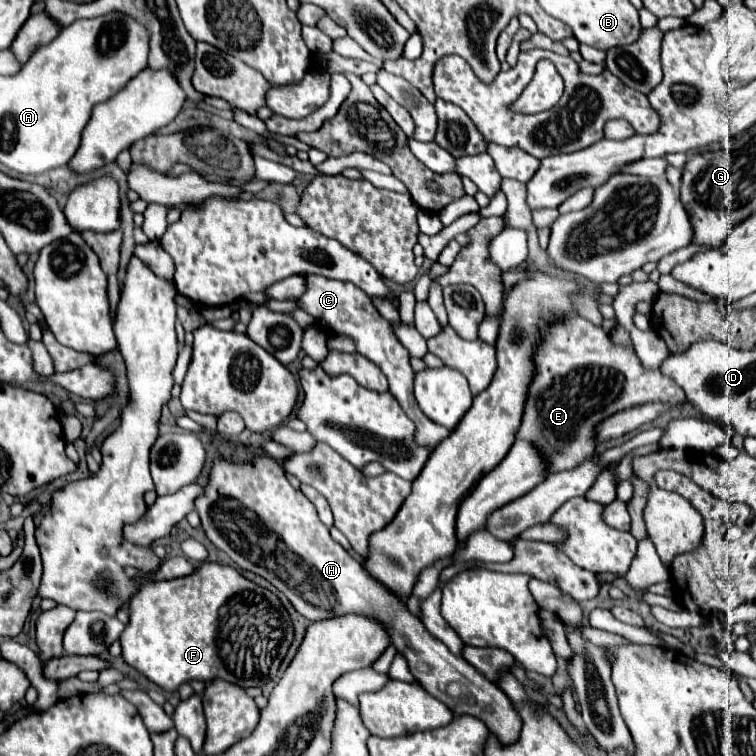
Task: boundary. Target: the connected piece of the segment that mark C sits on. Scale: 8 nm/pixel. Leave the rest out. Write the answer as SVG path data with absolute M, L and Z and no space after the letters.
M308 274L308 290L306 294L300 298L302 302L302 310L312 314L316 318L316 324L320 328L330 330L332 334L346 334L350 338L354 338L356 342L356 350L358 354L366 356L368 360L372 360L376 366L380 366L380 370L384 372L384 376L388 378L388 388L392 392L392 396L400 402L402 410L412 418L412 422L416 424L416 432L414 432L414 440L420 446L426 448L434 448L440 440L444 440L450 430L446 430L444 426L430 422L430 418L426 418L420 408L418 402L414 398L414 390L412 390L412 382L414 382L414 370L410 366L410 356L408 350L396 340L396 336L390 330L388 320L384 320L378 310L374 308L372 300L368 298L368 294L364 290L358 290L358 286L350 284L350 282L340 282L340 280L330 280L330 278L322 278L322 276L312 276Z

